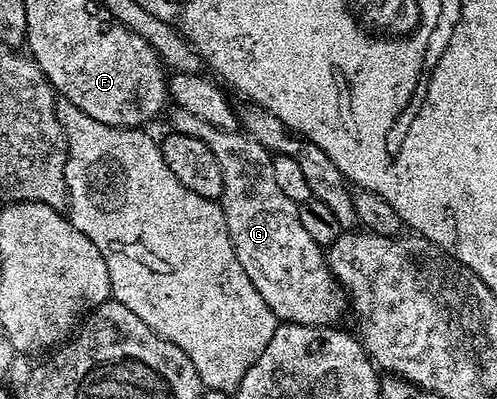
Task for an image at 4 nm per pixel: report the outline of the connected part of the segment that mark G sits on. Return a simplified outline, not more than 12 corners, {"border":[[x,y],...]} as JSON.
{"border":[[179,109],[218,157],[234,253],[277,320],[331,327],[344,288],[268,148]]}

